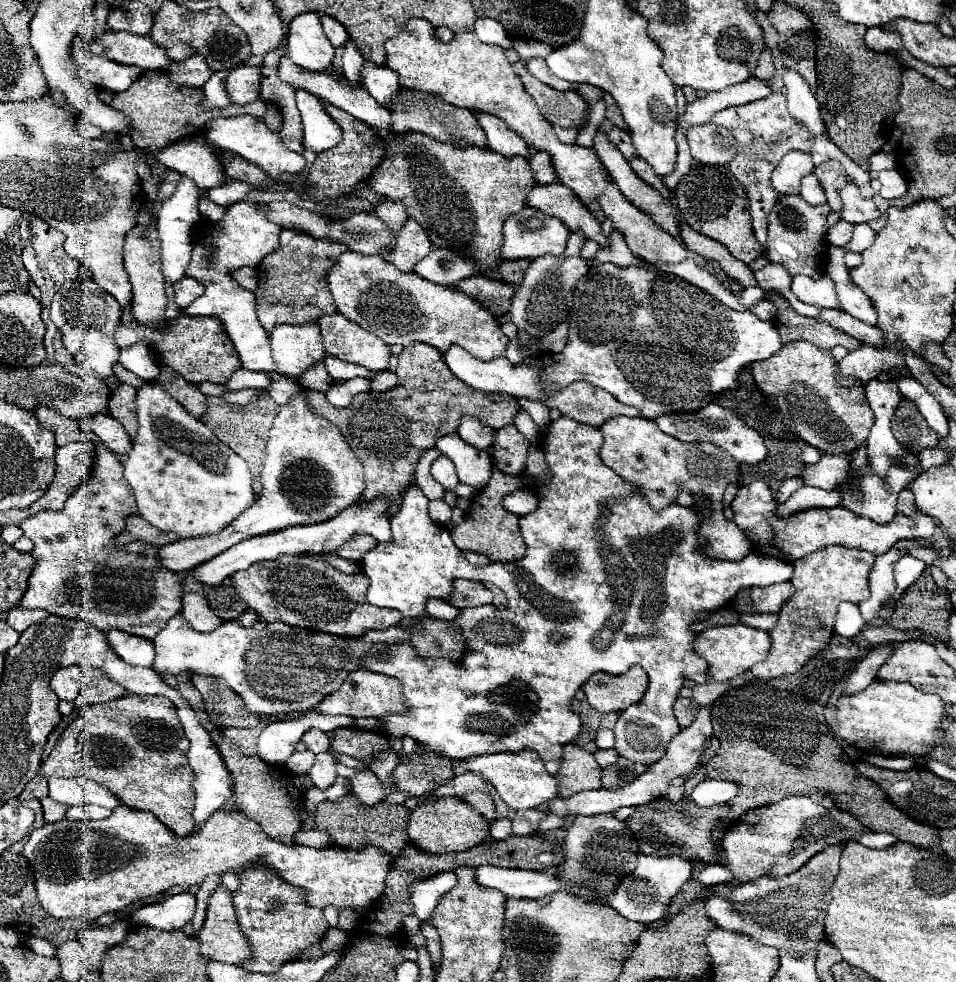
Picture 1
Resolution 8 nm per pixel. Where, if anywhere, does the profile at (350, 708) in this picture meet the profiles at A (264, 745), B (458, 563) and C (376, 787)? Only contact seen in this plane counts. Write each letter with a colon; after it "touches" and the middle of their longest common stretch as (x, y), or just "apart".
A: touches (334, 714)
B: touches (375, 672)
C: apart

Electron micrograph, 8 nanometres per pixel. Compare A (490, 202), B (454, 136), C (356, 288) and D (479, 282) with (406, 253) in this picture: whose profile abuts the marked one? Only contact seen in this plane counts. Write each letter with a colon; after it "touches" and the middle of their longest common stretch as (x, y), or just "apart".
A: touches (423, 228)
B: apart
C: touches (399, 269)
D: apart

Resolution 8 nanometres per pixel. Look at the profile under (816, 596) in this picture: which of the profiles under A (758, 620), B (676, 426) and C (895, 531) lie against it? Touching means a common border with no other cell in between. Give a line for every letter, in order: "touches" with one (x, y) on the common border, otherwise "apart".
A: touches (776, 624)
B: apart
C: touches (835, 545)

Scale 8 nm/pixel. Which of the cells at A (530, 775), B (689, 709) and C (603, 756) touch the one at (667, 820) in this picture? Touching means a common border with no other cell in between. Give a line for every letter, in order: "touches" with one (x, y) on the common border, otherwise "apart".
A: apart
B: apart
C: apart

